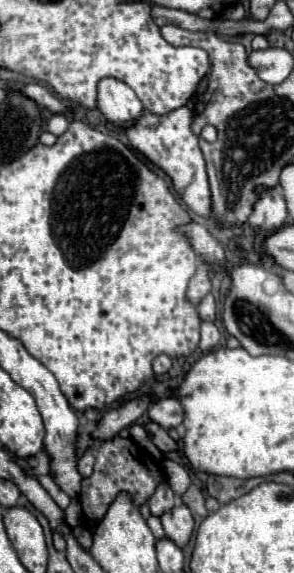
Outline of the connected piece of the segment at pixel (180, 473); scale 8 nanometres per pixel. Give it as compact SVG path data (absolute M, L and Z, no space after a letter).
M165 461L165 473L175 495L183 495L189 487L189 473L175 461Z

